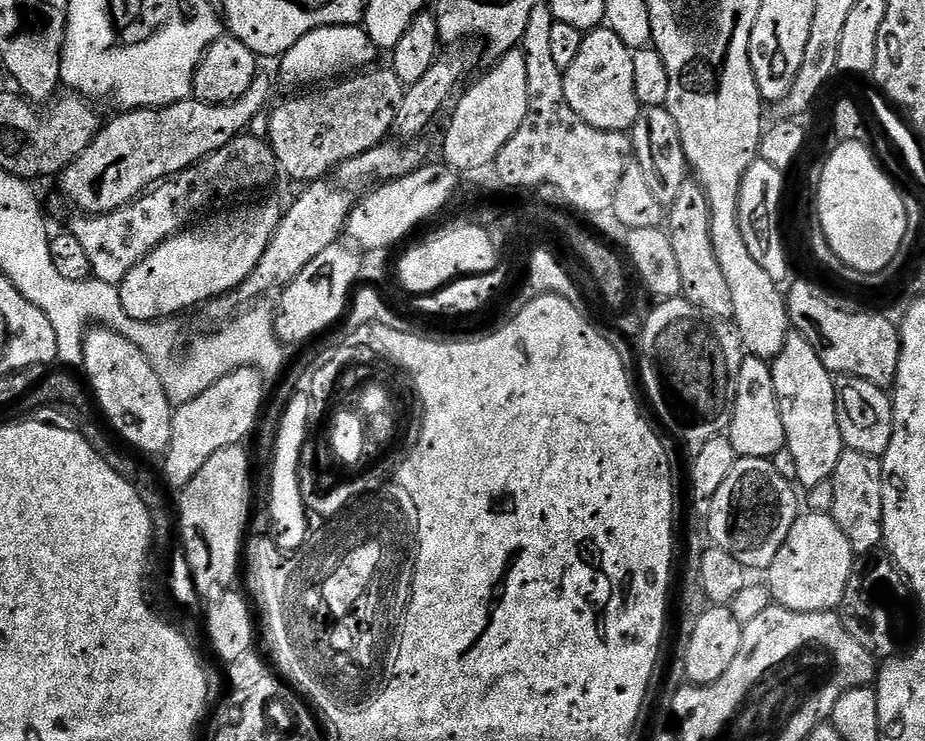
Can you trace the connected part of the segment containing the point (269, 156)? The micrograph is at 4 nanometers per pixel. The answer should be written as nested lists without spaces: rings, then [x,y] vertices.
[[[241,134],[236,136],[222,150],[214,154],[205,156],[197,164],[190,165],[186,170],[182,170],[176,176],[170,176],[166,180],[160,181],[151,190],[142,196],[136,197],[131,204],[122,206],[113,212],[101,212],[99,214],[76,214],[70,225],[70,231],[74,238],[78,238],[78,243],[86,250],[86,255],[90,257],[90,270],[95,279],[107,284],[119,285],[164,240],[169,240],[177,232],[184,231],[197,219],[196,212],[200,212],[215,196],[236,196],[239,192],[252,192],[255,188],[264,188],[267,184],[272,184],[278,177],[276,159],[271,144],[263,136],[251,134]]]

